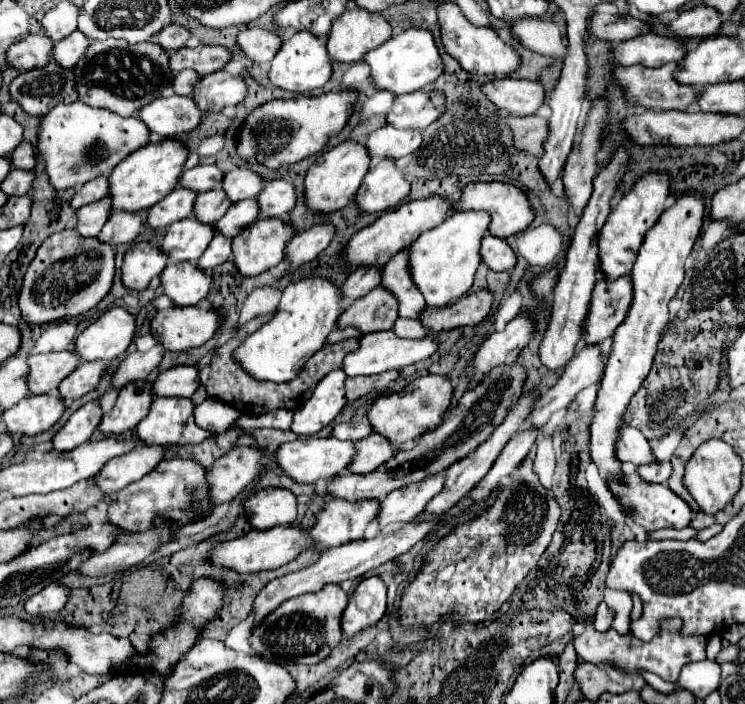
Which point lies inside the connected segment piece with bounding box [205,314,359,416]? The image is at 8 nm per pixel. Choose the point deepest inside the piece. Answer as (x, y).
(228, 382)

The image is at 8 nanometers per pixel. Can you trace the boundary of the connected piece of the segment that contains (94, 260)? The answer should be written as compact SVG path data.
M75 228L55 232L41 244L23 278L19 292L21 316L33 324L81 316L109 294L113 276L115 252L111 246L99 242L97 238L79 238Z

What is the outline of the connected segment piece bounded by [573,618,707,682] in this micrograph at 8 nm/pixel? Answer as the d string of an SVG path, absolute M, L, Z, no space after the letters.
M671 618L663 620L659 634L649 642L641 642L631 632L619 634L617 630L597 632L593 626L585 626L585 630L575 638L575 650L585 662L607 662L609 666L619 666L619 670L627 670L631 674L653 672L665 682L677 682L679 672L687 662L705 660L705 642L707 638L701 634L683 634L683 620Z

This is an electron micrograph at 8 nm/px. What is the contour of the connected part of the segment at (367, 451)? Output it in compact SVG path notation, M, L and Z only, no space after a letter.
M371 434L369 438L355 442L355 446L357 456L347 468L347 472L351 474L369 474L371 470L375 470L375 466L381 466L383 462L387 462L387 458L393 458L395 452L399 452L399 448L387 442L387 438L383 438L381 434Z

